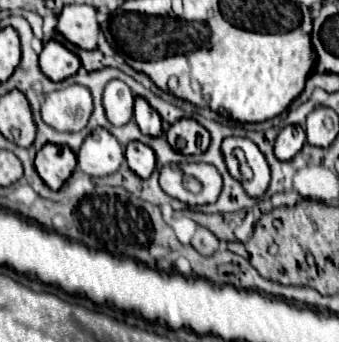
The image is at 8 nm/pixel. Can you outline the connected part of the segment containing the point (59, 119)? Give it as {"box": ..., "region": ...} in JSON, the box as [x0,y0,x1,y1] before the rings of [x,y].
{"box":[42,85,92,131],"region":[[[68,85],[46,95],[42,103],[42,119],[56,131],[80,131],[92,113],[92,95],[84,85]]]}

